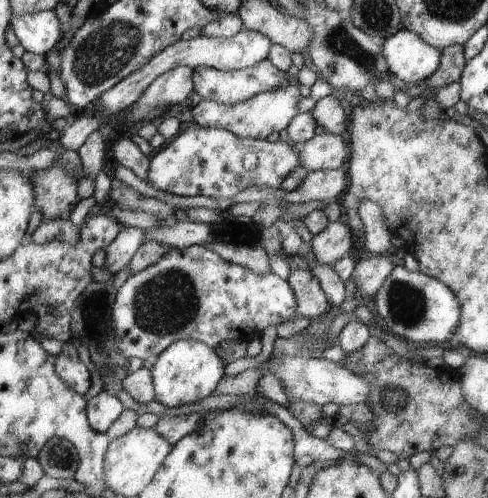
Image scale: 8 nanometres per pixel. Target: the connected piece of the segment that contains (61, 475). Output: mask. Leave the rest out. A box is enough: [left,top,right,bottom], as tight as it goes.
[37,437,79,479]

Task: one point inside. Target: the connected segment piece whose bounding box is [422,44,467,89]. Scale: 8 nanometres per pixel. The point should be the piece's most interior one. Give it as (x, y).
(453, 61)

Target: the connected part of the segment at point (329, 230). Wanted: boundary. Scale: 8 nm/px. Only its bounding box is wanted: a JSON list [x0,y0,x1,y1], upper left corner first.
[312,220,352,267]

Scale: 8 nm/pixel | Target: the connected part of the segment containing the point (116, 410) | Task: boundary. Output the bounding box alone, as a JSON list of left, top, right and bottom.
[86,391,125,433]

